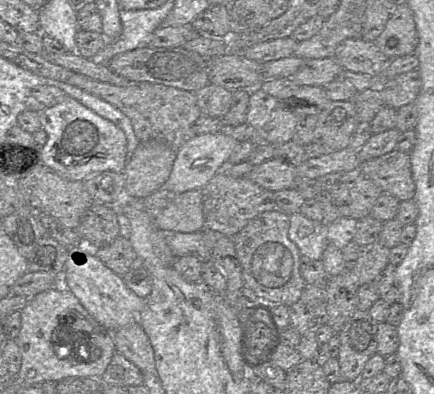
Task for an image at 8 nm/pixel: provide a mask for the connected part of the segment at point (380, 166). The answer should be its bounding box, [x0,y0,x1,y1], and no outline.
[362,149,416,201]

